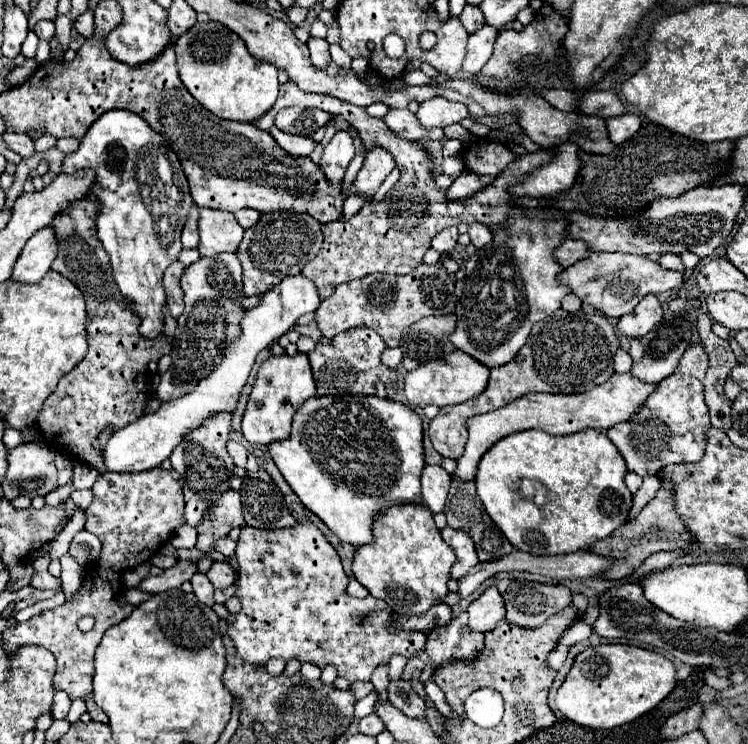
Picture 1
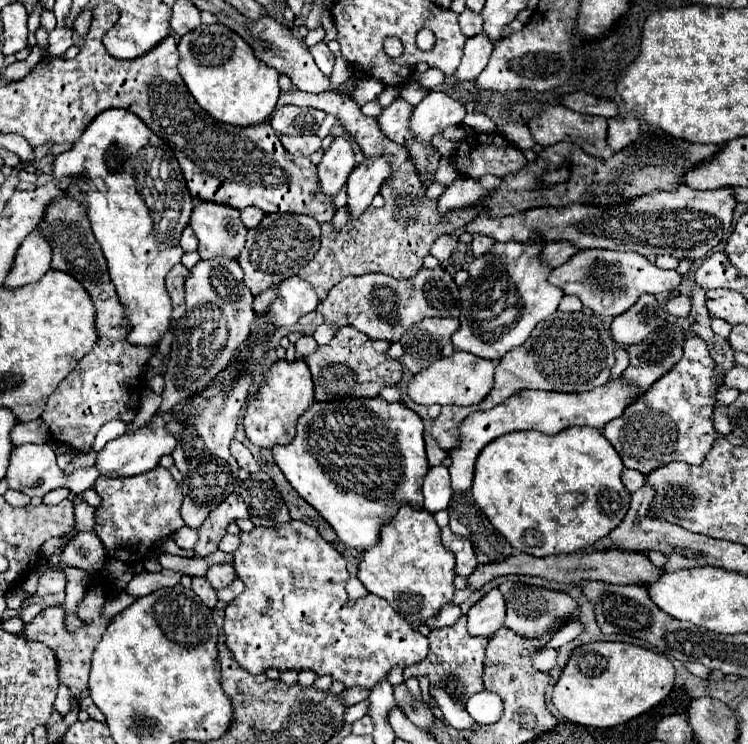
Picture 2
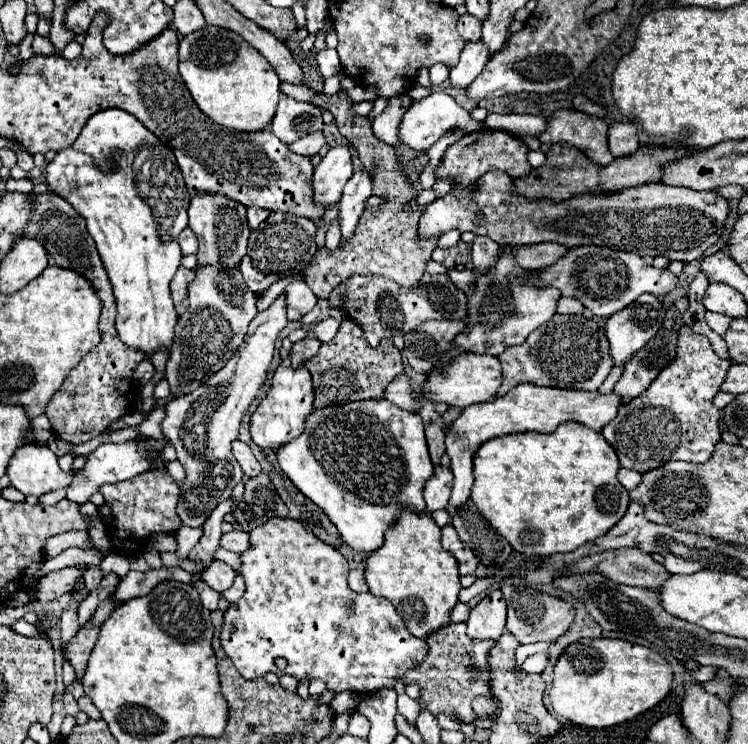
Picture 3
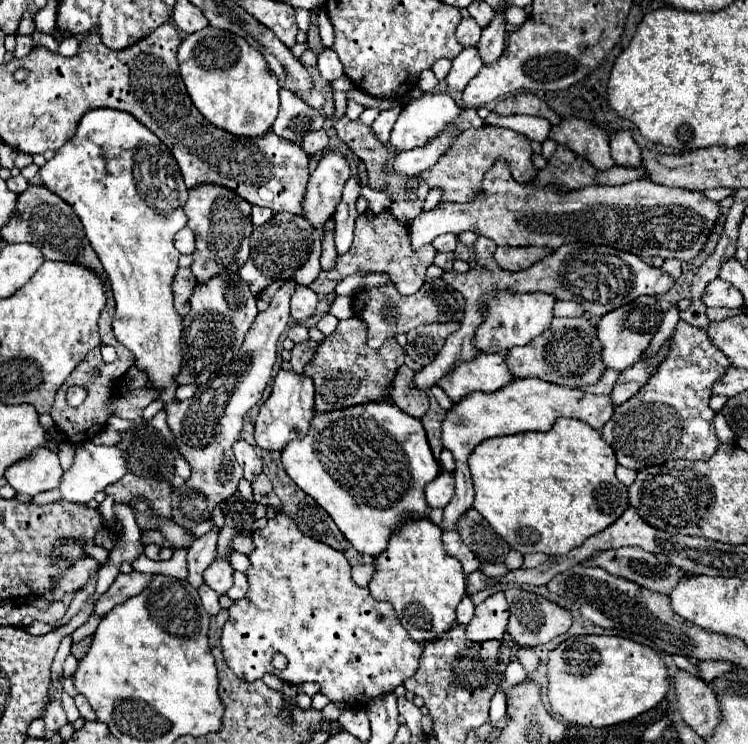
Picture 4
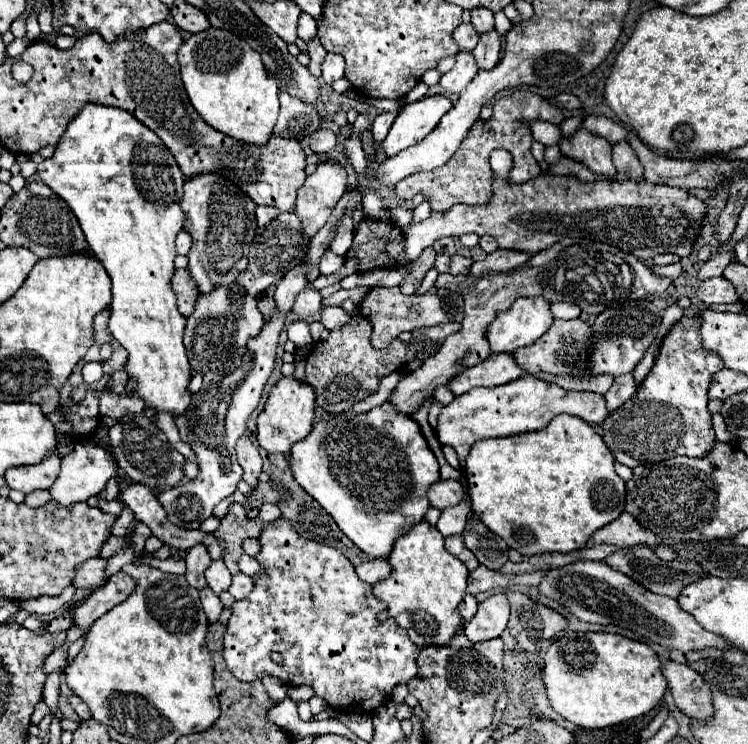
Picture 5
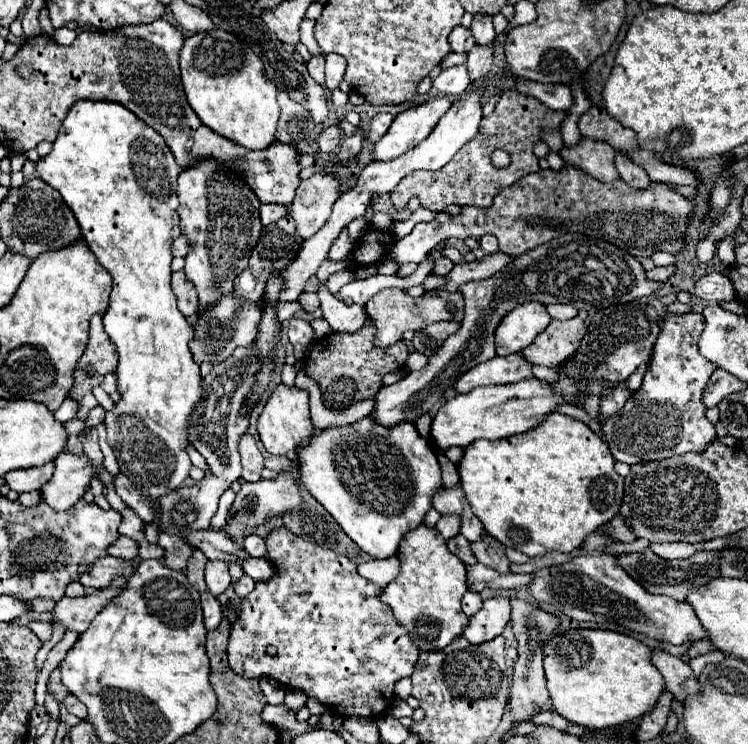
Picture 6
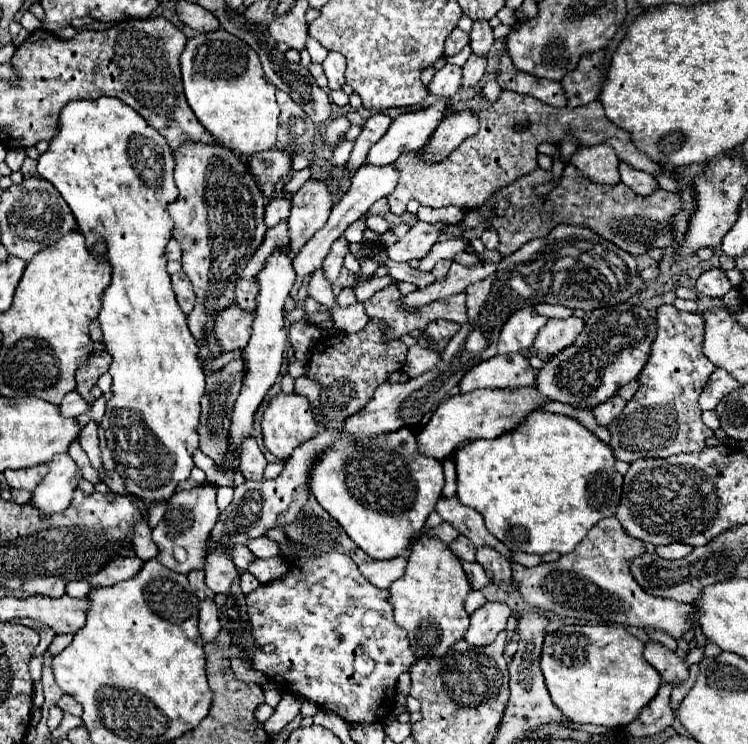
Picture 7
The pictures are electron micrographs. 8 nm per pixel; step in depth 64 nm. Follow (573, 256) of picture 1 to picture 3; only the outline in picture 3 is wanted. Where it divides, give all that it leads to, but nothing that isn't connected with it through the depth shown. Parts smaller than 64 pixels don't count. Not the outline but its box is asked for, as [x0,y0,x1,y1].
[516,244,568,270]

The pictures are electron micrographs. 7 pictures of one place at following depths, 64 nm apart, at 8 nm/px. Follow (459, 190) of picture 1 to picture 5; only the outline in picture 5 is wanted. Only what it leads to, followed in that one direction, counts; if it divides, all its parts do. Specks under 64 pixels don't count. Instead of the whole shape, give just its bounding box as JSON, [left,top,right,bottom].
[406,150,708,260]

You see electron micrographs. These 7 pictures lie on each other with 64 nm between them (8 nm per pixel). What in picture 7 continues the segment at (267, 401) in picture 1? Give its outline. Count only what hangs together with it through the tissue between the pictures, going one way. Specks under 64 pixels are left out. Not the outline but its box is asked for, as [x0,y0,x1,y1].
[262,392,318,460]

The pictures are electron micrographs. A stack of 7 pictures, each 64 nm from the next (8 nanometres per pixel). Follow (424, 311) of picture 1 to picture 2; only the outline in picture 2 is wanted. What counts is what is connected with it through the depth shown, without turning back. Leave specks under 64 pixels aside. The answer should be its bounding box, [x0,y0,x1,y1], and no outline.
[322,268,460,342]

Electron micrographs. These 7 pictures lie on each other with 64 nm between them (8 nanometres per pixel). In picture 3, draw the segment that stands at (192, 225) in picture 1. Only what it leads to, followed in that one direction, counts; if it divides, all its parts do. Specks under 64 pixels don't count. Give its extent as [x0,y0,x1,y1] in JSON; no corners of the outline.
[178,228,198,254]

